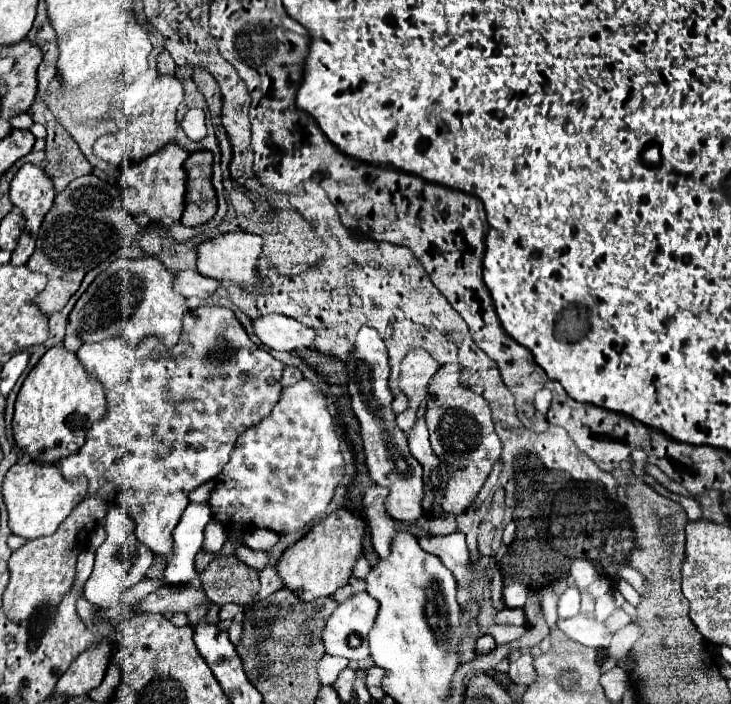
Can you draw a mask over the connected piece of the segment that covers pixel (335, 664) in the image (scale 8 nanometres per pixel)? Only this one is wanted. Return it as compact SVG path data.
M325 654L317 666L317 674L319 674L319 682L323 686L333 686L337 676L349 666L349 660L347 658L341 658L341 656L331 656L331 654Z

